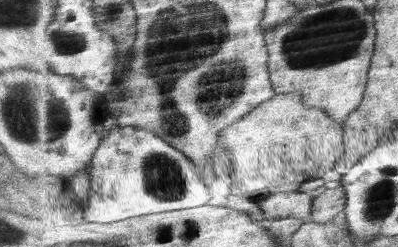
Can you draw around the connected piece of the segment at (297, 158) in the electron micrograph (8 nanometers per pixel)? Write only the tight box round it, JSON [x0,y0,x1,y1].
[219,90,346,196]

